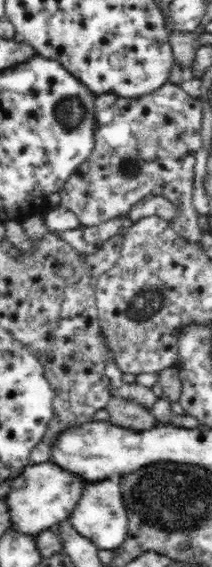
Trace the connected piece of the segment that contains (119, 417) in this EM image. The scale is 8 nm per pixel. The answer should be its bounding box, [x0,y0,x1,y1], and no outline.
[105,396,156,431]

